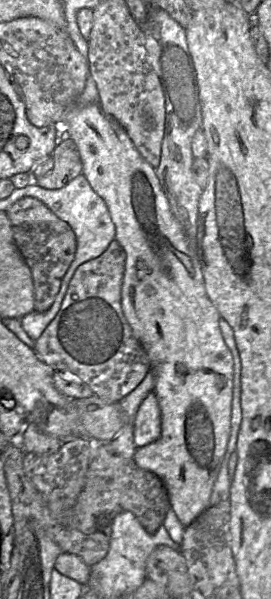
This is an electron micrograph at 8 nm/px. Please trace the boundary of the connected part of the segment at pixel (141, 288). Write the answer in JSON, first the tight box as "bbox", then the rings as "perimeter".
{"bbox":[66,104,233,528],"perimeter":[[[99,104],[75,106],[66,119],[83,164],[82,174],[105,201],[115,225],[115,240],[126,254],[121,286],[121,308],[134,337],[144,349],[154,373],[154,388],[161,412],[161,436],[137,448],[133,461],[163,482],[170,506],[186,528],[210,506],[214,483],[227,451],[231,430],[233,358],[219,327],[220,314],[209,299],[198,260],[198,240],[189,239],[173,215],[156,169],[139,153],[126,130],[105,114]]]}

